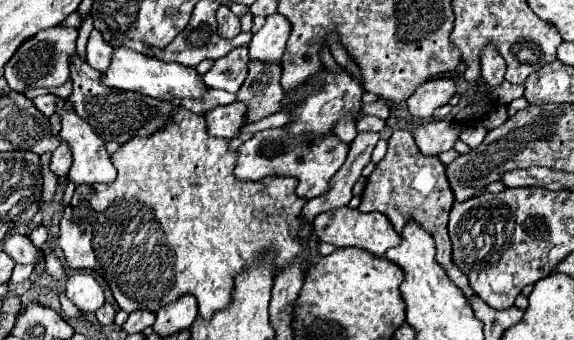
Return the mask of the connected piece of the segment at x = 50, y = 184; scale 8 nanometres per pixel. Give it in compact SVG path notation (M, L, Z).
M44 153L40 156L43 178L42 198L45 202L50 202L54 198L58 182L57 177L49 168L51 156L51 153Z

